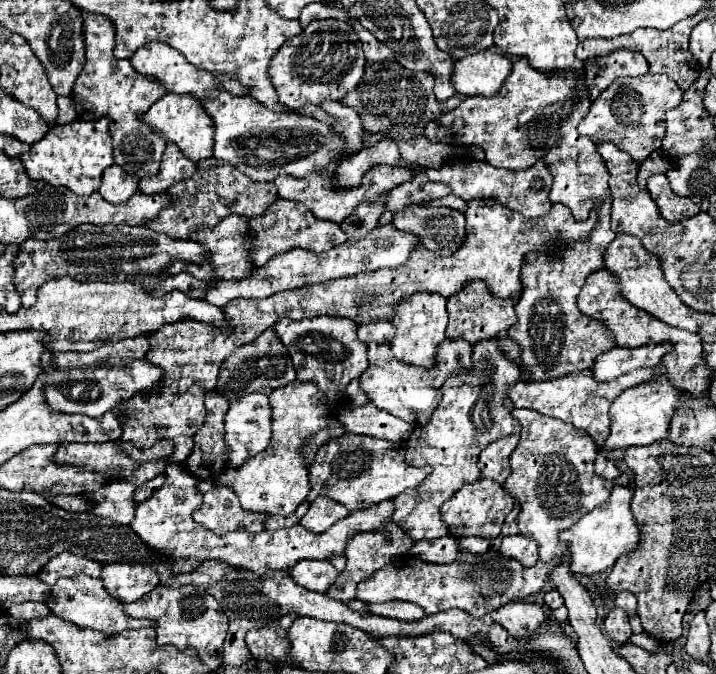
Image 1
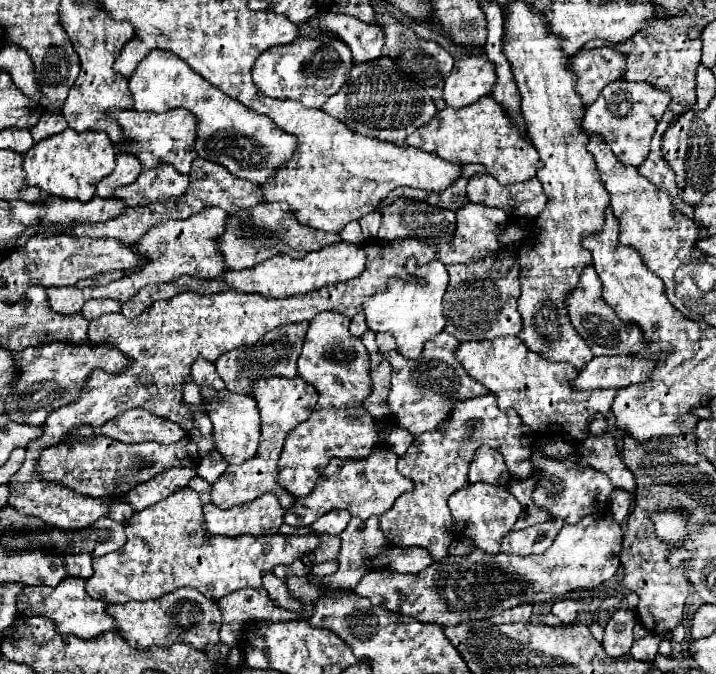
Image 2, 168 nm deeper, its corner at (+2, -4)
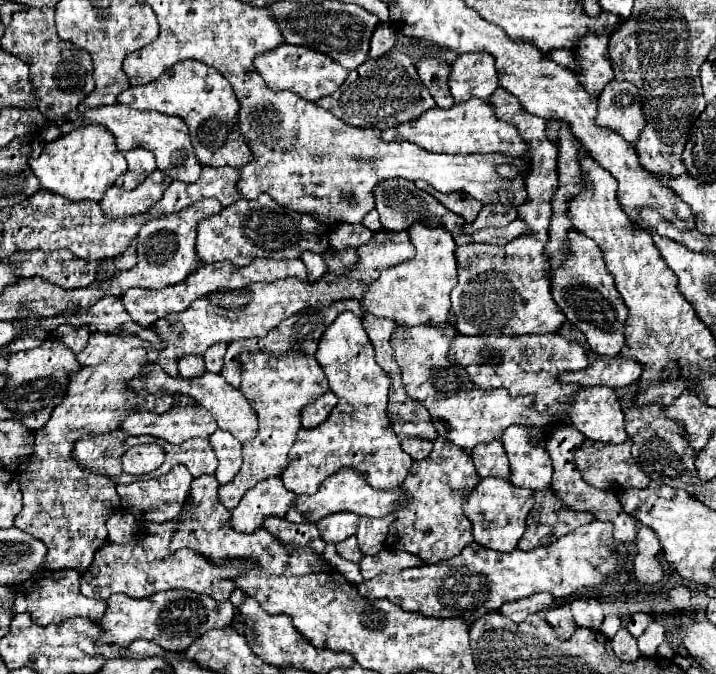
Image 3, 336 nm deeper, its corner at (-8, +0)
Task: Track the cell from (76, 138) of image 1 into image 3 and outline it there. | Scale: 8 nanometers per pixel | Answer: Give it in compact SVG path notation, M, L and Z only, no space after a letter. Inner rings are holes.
M92 124L80 126L46 144L42 154L36 160L30 160L30 168L40 180L40 186L46 190L52 190L74 202L78 200L100 202L104 192L114 184L114 180L126 172L128 164L124 154L116 148L114 136L108 130L104 130L104 126Z

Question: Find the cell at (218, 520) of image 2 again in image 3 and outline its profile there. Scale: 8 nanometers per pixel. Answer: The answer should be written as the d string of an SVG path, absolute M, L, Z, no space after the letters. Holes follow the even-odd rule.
M266 478L242 496L240 504L232 510L230 528L246 534L260 530L266 518L284 518L294 500L296 494L286 490L280 478Z

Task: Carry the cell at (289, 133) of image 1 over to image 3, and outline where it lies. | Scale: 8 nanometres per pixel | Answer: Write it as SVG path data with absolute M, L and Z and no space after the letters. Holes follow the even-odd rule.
M184 60L176 62L170 70L144 86L132 86L118 96L118 102L128 104L136 110L158 110L168 116L180 116L186 120L194 152L202 166L236 166L242 168L252 162L250 146L246 138L238 134L238 106L236 94L230 82L214 68L198 62Z

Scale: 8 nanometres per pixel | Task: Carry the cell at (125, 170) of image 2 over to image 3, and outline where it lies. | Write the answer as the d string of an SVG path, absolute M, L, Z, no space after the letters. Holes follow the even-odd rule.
M134 148L124 156L128 160L128 172L118 178L118 186L122 186L124 190L132 190L140 182L144 182L148 174L156 170L156 162L154 162L154 154L150 154L150 150L146 148Z

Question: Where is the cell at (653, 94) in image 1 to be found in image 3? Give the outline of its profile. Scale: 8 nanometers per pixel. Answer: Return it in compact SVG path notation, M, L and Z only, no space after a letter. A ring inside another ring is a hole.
M612 80L598 96L596 124L618 132L630 146L636 146L646 118L642 118L642 102L632 82Z

